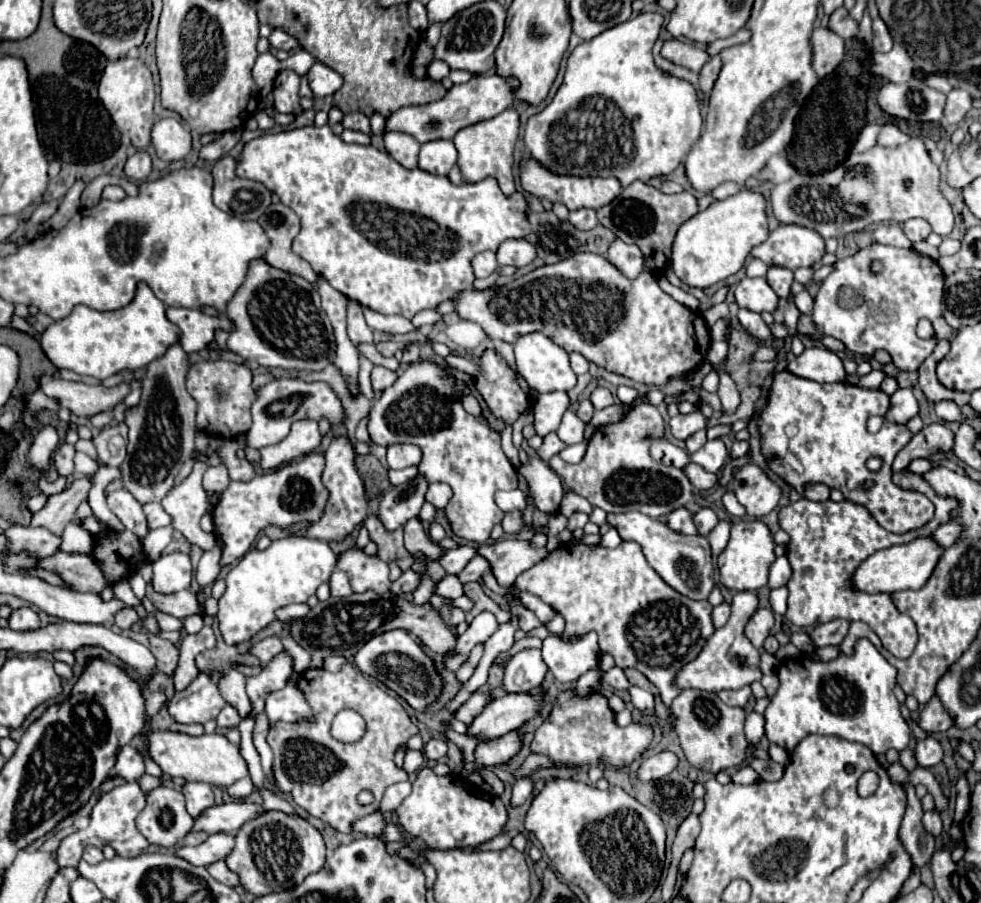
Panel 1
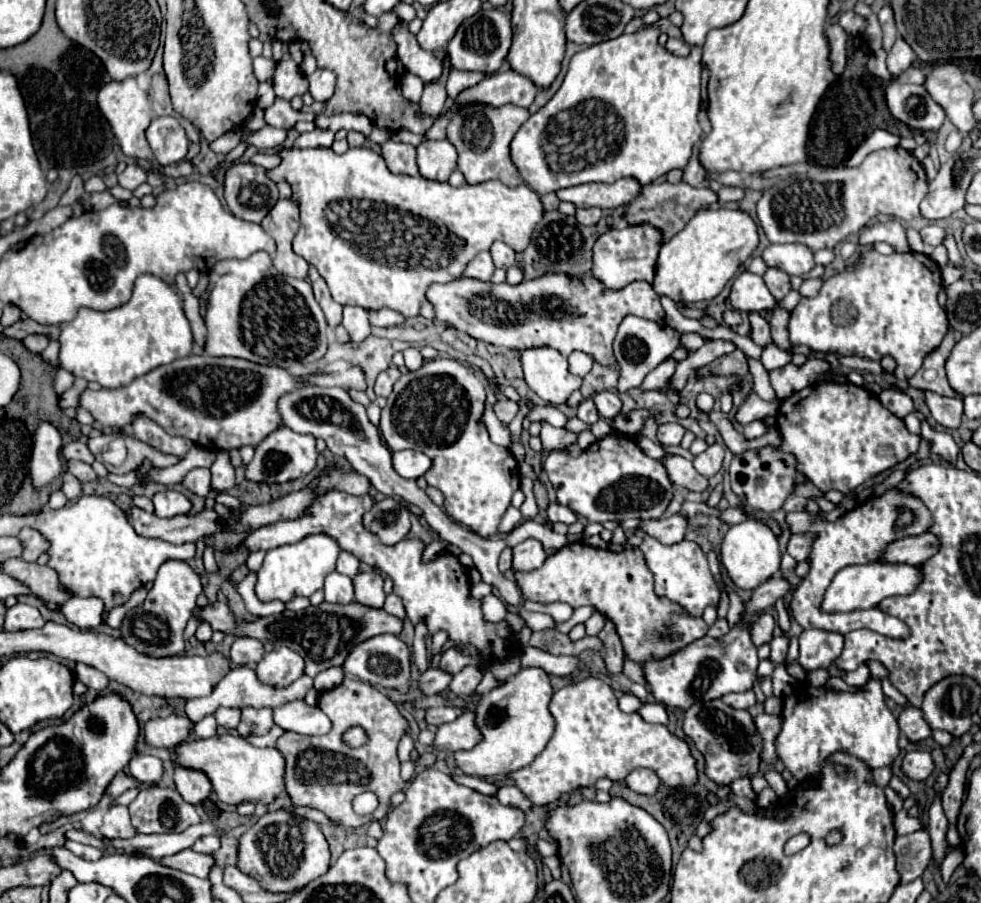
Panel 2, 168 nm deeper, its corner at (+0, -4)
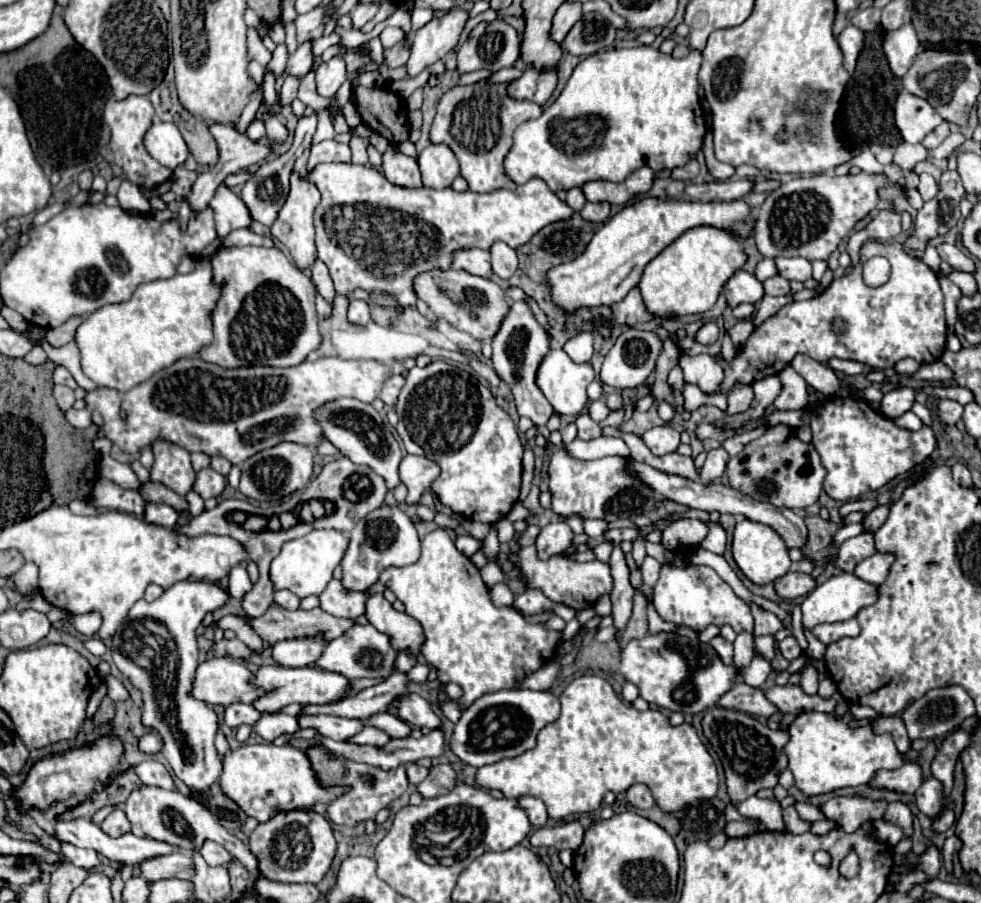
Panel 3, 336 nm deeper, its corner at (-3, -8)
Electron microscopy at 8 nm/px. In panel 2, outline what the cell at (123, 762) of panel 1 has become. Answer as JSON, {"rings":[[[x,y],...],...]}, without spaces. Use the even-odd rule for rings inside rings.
{"rings":[[[135,753],[127,765],[127,773],[133,779],[137,779],[139,783],[159,783],[161,773],[163,773],[163,765],[157,757]]]}

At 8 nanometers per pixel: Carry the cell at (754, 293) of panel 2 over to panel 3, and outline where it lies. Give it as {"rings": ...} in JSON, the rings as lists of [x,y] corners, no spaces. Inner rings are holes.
{"rings":[[[738,269],[724,285],[724,295],[726,303],[730,307],[736,307],[740,303],[752,303],[756,305],[764,297],[764,287],[762,283],[748,271]]]}

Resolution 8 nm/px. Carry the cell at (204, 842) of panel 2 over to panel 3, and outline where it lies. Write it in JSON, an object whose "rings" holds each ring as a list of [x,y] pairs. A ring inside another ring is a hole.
{"rings":[[[206,841],[204,847],[200,849],[200,855],[206,859],[208,865],[228,865],[232,861],[230,853],[222,845],[218,845],[214,841]]]}

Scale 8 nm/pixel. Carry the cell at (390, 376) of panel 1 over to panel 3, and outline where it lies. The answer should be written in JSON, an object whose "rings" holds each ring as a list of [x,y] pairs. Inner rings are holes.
{"rings":[[[392,375],[384,387],[382,387],[382,393],[380,393],[380,399],[384,401],[384,405],[388,407],[394,407],[394,403],[398,401],[398,395],[400,395],[400,389],[404,387],[404,377],[402,375]]]}

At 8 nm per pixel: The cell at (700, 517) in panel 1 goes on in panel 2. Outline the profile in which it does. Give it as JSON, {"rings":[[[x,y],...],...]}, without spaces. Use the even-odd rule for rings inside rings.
{"rings":[[[673,515],[669,519],[657,519],[657,521],[643,521],[641,527],[645,533],[653,535],[655,539],[659,539],[661,543],[679,543],[691,529],[691,521],[683,515]]]}

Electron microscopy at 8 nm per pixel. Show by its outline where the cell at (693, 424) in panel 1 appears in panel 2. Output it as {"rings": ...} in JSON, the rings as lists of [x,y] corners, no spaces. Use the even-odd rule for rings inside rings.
{"rings":[[[663,423],[659,425],[659,431],[657,431],[657,437],[659,437],[659,443],[663,447],[671,447],[671,445],[679,445],[683,435],[685,435],[685,427],[681,427],[679,423]]]}

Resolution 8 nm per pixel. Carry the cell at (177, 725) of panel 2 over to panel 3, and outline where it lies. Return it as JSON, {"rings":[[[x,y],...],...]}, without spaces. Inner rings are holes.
{"rings":[[[146,733],[142,739],[140,739],[140,749],[144,753],[158,753],[162,749],[162,739],[156,735],[156,733]]]}

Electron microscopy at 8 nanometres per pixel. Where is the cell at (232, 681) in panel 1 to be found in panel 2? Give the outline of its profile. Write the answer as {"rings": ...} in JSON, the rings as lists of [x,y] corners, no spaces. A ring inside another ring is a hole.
{"rings":[[[245,707],[245,709],[241,709],[241,719],[247,725],[251,725],[253,733],[257,733],[257,735],[265,735],[273,727],[273,713],[269,707],[261,707],[261,709]]]}

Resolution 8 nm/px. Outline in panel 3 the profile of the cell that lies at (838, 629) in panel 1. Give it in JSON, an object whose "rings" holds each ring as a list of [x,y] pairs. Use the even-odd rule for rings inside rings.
{"rings":[[[806,667],[802,671],[800,685],[802,685],[802,689],[804,689],[806,695],[816,695],[816,691],[818,691],[818,673],[816,673],[814,667]]]}

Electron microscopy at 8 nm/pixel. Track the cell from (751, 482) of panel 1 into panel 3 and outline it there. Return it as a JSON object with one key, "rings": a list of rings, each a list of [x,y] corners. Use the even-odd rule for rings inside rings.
{"rings":[[[778,423],[774,427],[768,427],[764,435],[760,435],[758,439],[750,441],[742,449],[742,453],[738,453],[736,457],[730,457],[726,475],[730,479],[730,487],[742,493],[750,493],[758,499],[768,499],[776,507],[796,509],[796,507],[814,505],[818,501],[822,491],[822,481],[826,477],[826,469],[822,467],[820,455],[812,443],[802,443],[796,435],[796,429],[784,423]],[[770,483],[776,489],[776,493],[772,495],[768,495],[772,489],[766,491],[764,487]]]}

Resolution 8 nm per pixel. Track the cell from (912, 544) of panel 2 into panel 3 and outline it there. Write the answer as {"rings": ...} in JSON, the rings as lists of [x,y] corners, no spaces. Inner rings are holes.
{"rings":[[[874,553],[868,559],[862,559],[854,567],[854,575],[858,575],[858,579],[862,579],[866,583],[880,585],[886,581],[892,561],[894,561],[894,555],[890,555],[890,553]]]}

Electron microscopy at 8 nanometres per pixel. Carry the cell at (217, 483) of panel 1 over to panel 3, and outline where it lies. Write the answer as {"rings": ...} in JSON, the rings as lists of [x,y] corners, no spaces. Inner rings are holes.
{"rings":[[[156,441],[152,451],[154,465],[150,469],[150,483],[162,483],[178,495],[186,495],[196,479],[190,465],[190,453],[168,441]]]}

